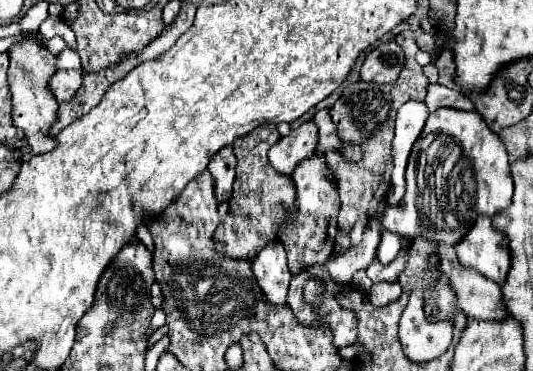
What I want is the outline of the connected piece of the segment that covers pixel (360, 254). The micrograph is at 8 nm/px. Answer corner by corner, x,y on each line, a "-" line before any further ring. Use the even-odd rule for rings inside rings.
374,216
374,218
370,218
370,222
364,230
364,240
356,248
348,248
342,256
332,256
330,260
324,262
332,280
350,284
352,274
360,268
366,268
376,258
380,238
382,238
382,216
378,216
378,218

